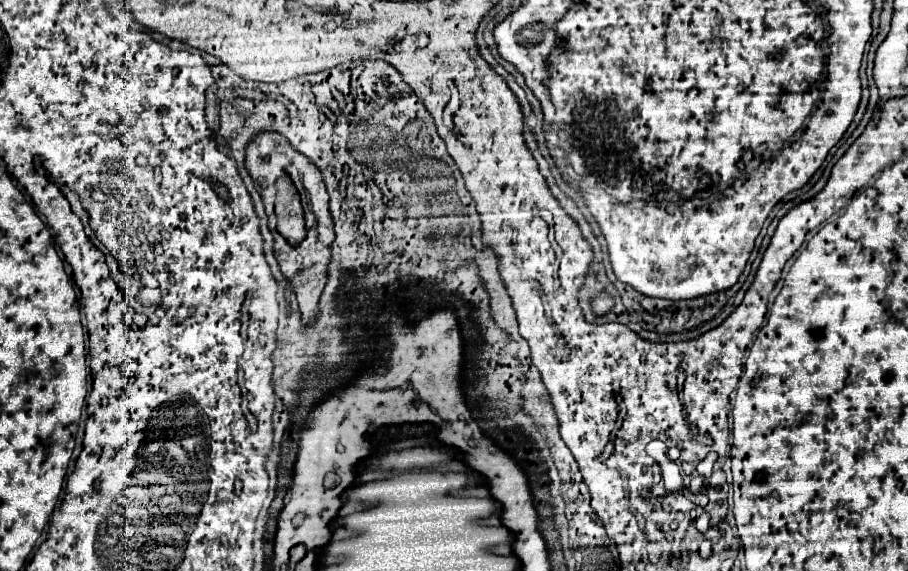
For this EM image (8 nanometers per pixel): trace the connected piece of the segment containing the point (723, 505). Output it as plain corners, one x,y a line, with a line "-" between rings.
710,501
704,508
704,510
710,514
711,527
717,526
717,524
722,521
720,519
724,519
727,516
728,511
728,504
726,501
716,502
715,508
714,506
714,503

